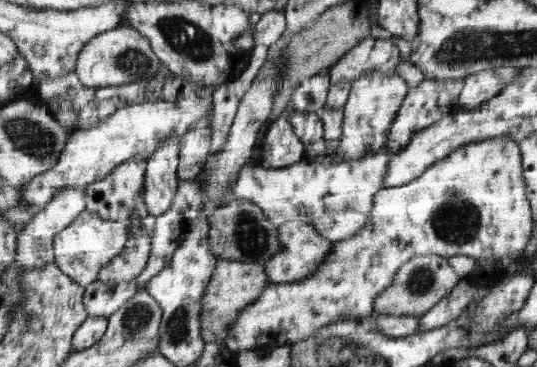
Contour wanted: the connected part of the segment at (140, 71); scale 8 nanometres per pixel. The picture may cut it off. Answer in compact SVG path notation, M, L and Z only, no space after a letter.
M121 25L116 29L98 34L81 49L74 70L83 83L89 88L105 88L122 84L149 81L159 73L160 58L152 50L152 43L145 35L129 25Z

